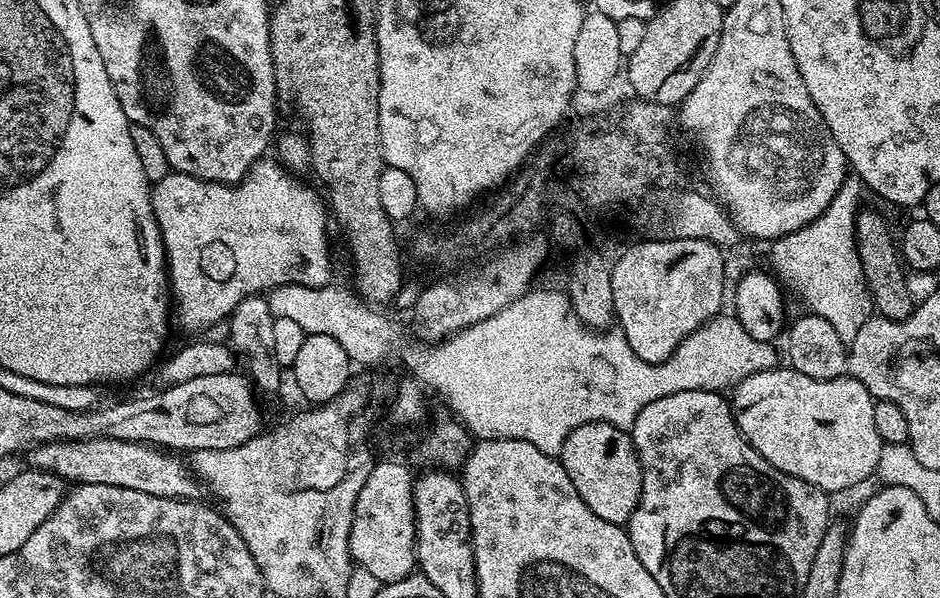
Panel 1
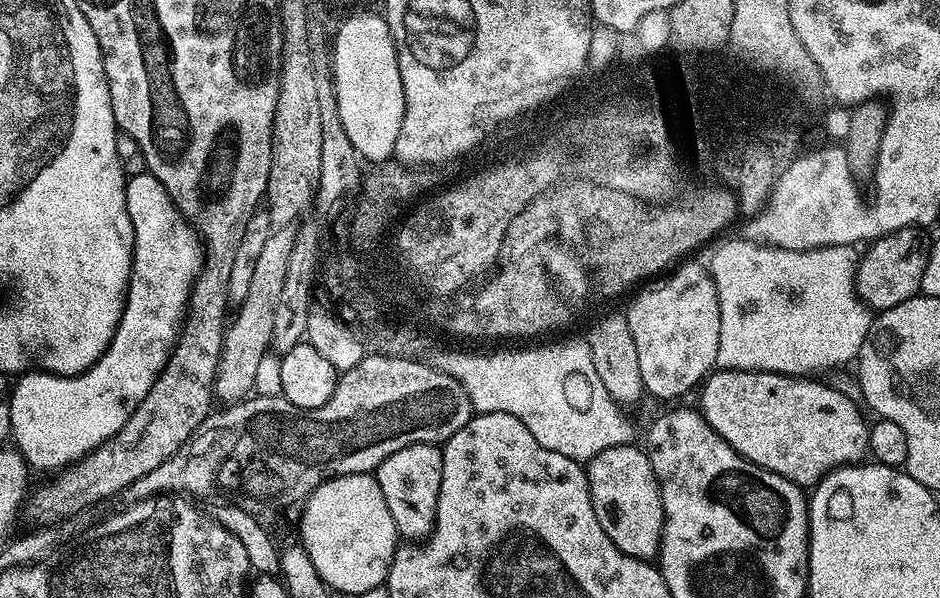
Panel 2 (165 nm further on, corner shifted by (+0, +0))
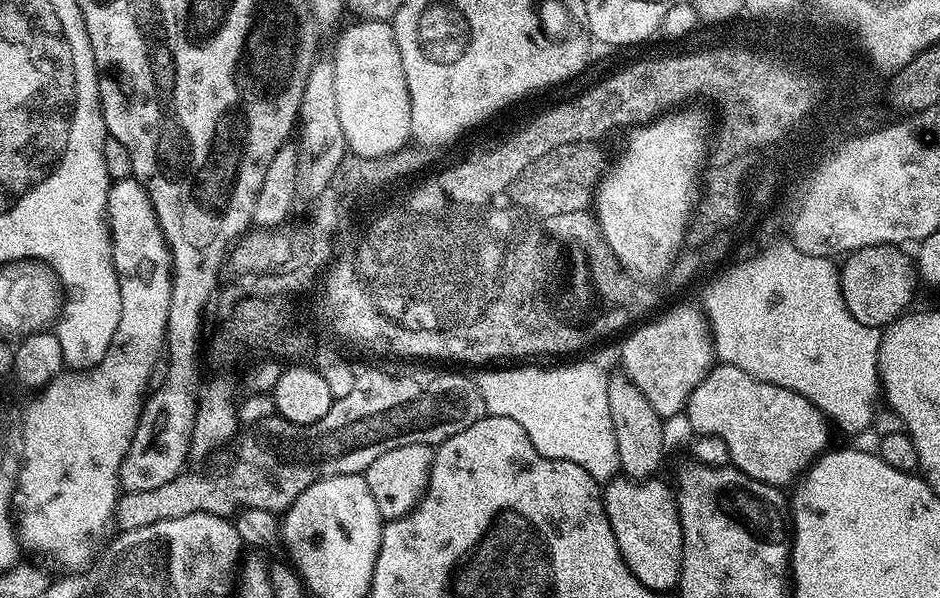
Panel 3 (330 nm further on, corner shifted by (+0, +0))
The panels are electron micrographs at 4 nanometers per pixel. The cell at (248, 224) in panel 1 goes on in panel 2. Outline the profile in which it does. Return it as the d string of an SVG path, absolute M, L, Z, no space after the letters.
M146 170L137 176L127 177L124 189L126 210L134 226L132 277L128 283L128 297L124 300L124 313L110 346L96 365L78 376L54 376L43 370L32 370L21 375L17 379L20 381L12 388L12 400L7 401L12 423L10 436L13 441L16 439L15 447L26 459L29 469L66 468L93 452L99 444L105 444L118 434L118 430L122 430L122 426L126 426L172 357L172 349L180 338L190 308L192 288L206 267L206 245L200 233L176 209L170 194L166 194L166 186L162 186L158 178Z

